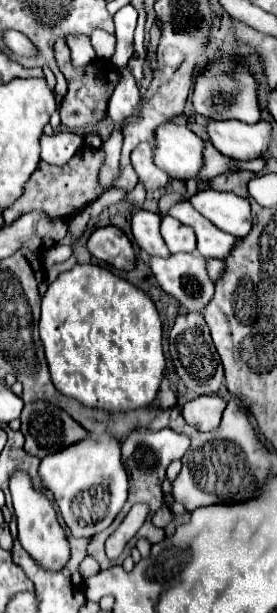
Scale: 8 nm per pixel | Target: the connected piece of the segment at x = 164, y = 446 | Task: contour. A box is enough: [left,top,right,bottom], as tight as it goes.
[88,430,190,570]

